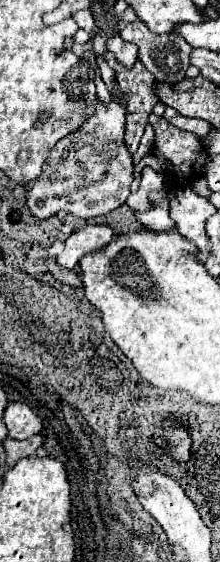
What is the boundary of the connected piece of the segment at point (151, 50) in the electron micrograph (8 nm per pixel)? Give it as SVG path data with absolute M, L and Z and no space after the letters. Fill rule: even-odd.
M132 22L120 32L124 42L138 46L138 60L160 82L180 82L184 78L184 62L192 48L178 34L152 34L144 22Z

